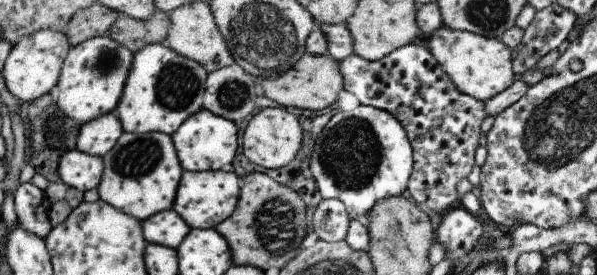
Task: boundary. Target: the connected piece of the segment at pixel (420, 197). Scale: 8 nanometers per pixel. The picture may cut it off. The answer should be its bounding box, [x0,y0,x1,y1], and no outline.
[339,44,486,220]

